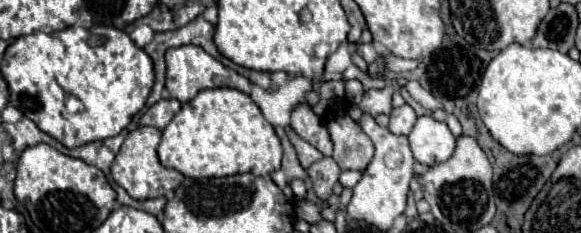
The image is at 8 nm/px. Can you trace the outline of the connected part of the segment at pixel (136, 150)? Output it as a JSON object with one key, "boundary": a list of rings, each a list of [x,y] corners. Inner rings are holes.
{"boundary":[[[138,126],[136,130],[128,132],[120,152],[116,154],[112,162],[112,178],[116,184],[120,184],[132,198],[136,200],[146,200],[146,198],[158,198],[164,196],[168,190],[174,190],[182,182],[182,174],[178,170],[166,168],[158,160],[158,144],[160,144],[162,132],[152,128],[152,126]]]}

